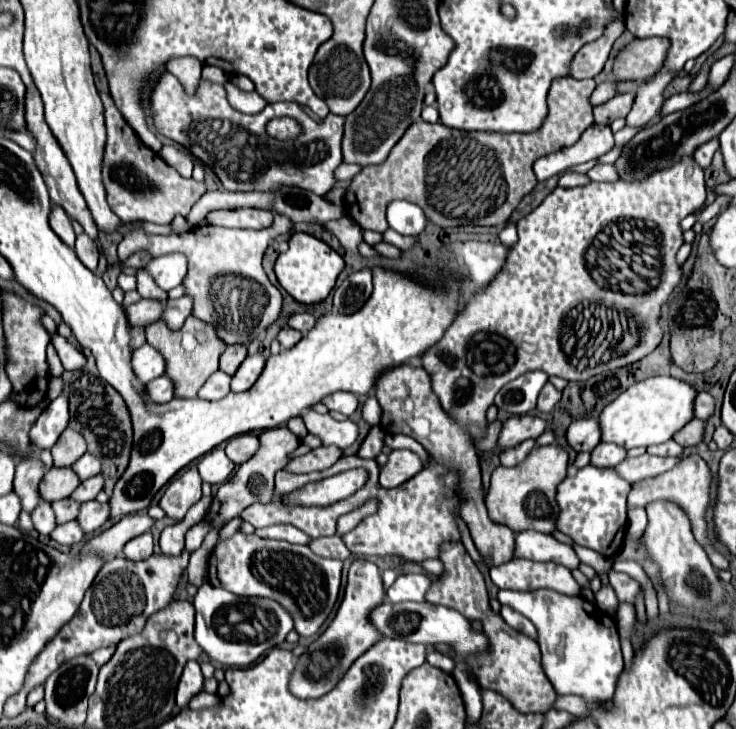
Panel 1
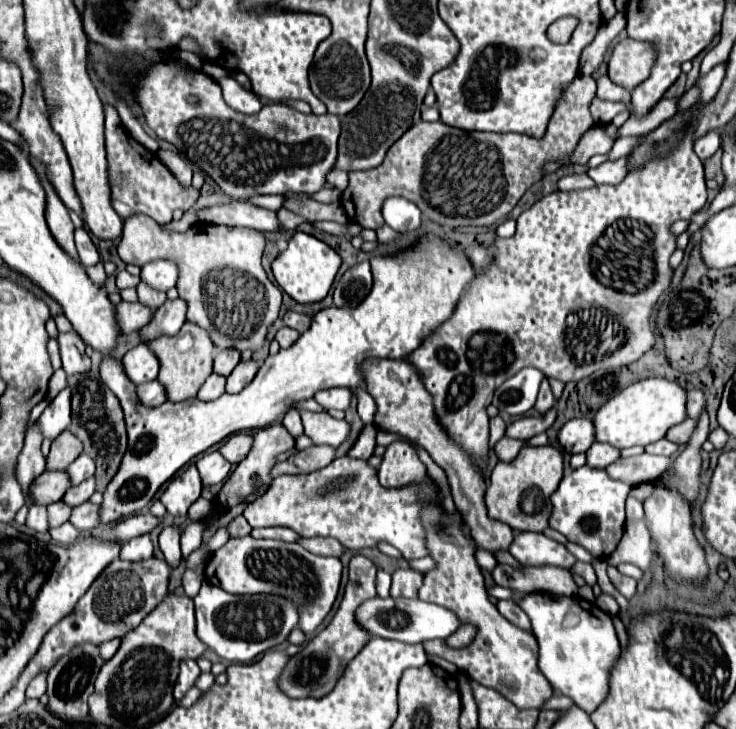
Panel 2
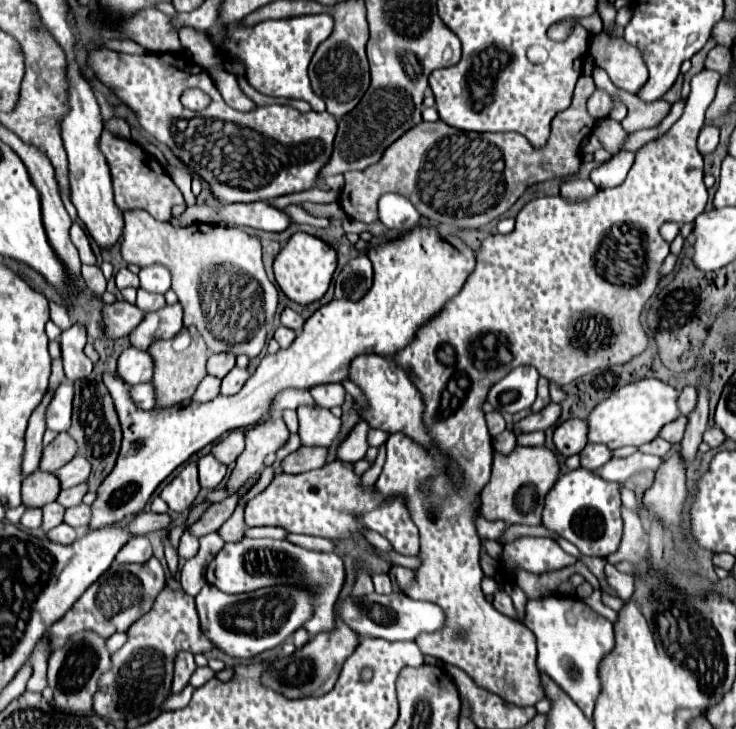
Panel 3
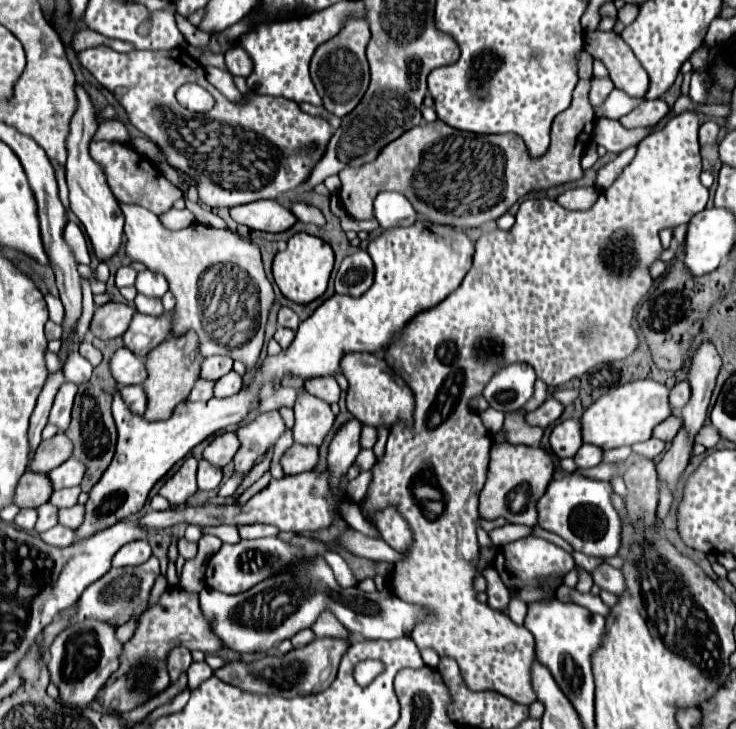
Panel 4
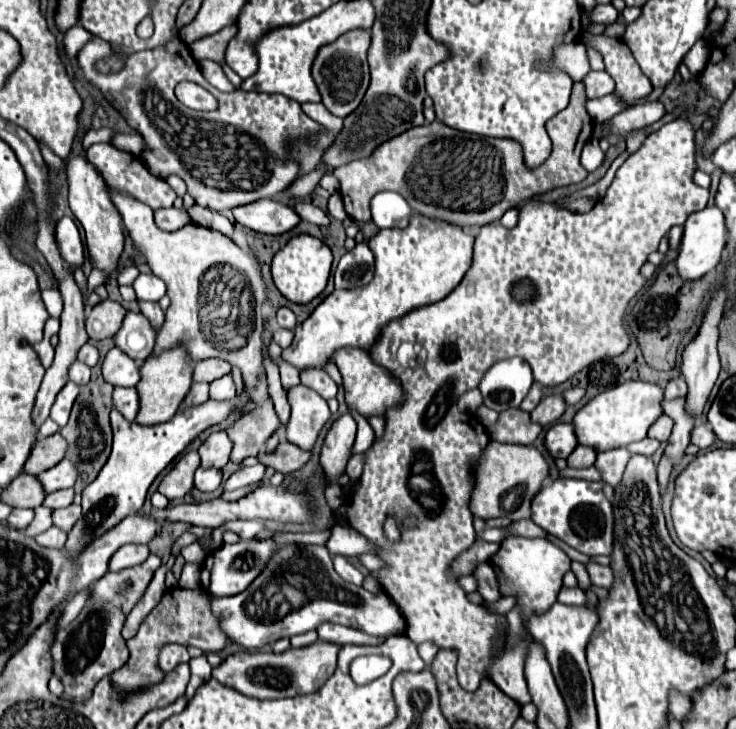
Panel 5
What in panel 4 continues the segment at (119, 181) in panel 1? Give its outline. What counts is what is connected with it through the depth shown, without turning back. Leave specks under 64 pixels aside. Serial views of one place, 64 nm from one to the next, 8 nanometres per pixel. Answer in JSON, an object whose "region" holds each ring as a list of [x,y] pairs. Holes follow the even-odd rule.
{"region":[[[100,140],[100,142],[92,142],[90,148],[94,160],[98,160],[104,170],[106,170],[106,178],[108,184],[112,188],[112,194],[116,196],[116,200],[120,204],[140,204],[144,208],[148,208],[150,212],[154,212],[156,216],[162,216],[164,212],[168,212],[172,208],[172,204],[176,200],[182,198],[182,192],[178,186],[174,186],[170,180],[166,180],[156,168],[154,172],[146,172],[138,162],[144,160],[138,152],[134,152],[128,144],[120,144],[120,142],[108,142],[108,140]]]}

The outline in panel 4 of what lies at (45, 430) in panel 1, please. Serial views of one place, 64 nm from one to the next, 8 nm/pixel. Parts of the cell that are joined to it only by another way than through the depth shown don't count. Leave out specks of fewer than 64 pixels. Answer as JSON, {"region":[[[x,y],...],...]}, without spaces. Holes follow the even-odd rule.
{"region":[[[64,382],[60,392],[56,394],[56,400],[52,404],[52,410],[50,410],[50,424],[58,426],[58,430],[66,430],[68,424],[70,424],[70,410],[72,410],[72,402],[74,402],[74,396],[76,396],[76,384],[72,382]]]}

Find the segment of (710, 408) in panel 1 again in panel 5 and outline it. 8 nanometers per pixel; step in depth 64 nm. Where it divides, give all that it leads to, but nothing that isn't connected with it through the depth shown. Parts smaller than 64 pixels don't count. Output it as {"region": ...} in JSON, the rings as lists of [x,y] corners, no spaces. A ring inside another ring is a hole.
{"region":[[[680,376],[680,378],[674,378],[674,380],[670,380],[670,382],[668,382],[668,386],[666,386],[666,390],[664,390],[664,394],[666,394],[666,400],[686,398],[686,394],[688,394],[688,388],[686,388],[686,382],[684,382],[684,378]]]}

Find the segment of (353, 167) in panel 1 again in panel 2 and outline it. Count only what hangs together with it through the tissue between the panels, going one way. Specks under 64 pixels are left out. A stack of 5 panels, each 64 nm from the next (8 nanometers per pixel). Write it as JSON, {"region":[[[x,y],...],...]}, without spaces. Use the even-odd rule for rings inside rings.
{"region":[[[334,168],[334,170],[328,174],[328,184],[332,184],[332,186],[344,190],[344,188],[348,186],[348,172]]]}

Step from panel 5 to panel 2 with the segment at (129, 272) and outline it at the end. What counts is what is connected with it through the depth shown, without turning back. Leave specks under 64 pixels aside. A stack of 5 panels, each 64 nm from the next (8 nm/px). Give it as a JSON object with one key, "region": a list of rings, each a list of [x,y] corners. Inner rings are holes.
{"region":[[[126,270],[118,272],[118,276],[116,276],[116,286],[118,286],[118,290],[124,290],[124,288],[136,288],[136,286],[138,286],[138,282],[140,282],[140,278],[138,278],[138,276],[128,274]]]}

